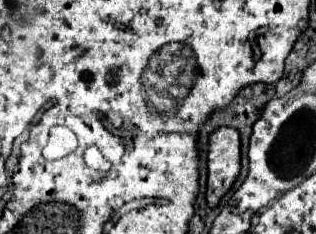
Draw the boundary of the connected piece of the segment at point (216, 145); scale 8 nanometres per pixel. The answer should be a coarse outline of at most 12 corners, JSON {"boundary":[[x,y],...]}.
{"boundary":[[240,135],[208,137],[206,201],[216,207],[240,173]]}

